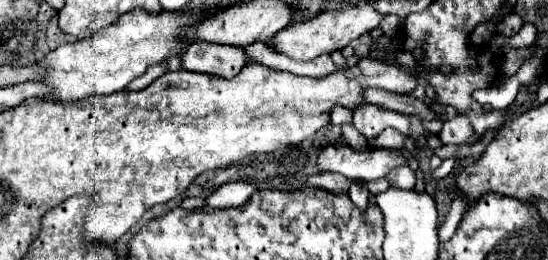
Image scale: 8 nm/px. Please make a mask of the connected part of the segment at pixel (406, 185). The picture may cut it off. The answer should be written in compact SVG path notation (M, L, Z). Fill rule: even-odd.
M398 166L394 168L386 180L390 182L392 188L400 188L400 190L412 190L416 184L416 172L410 166Z

